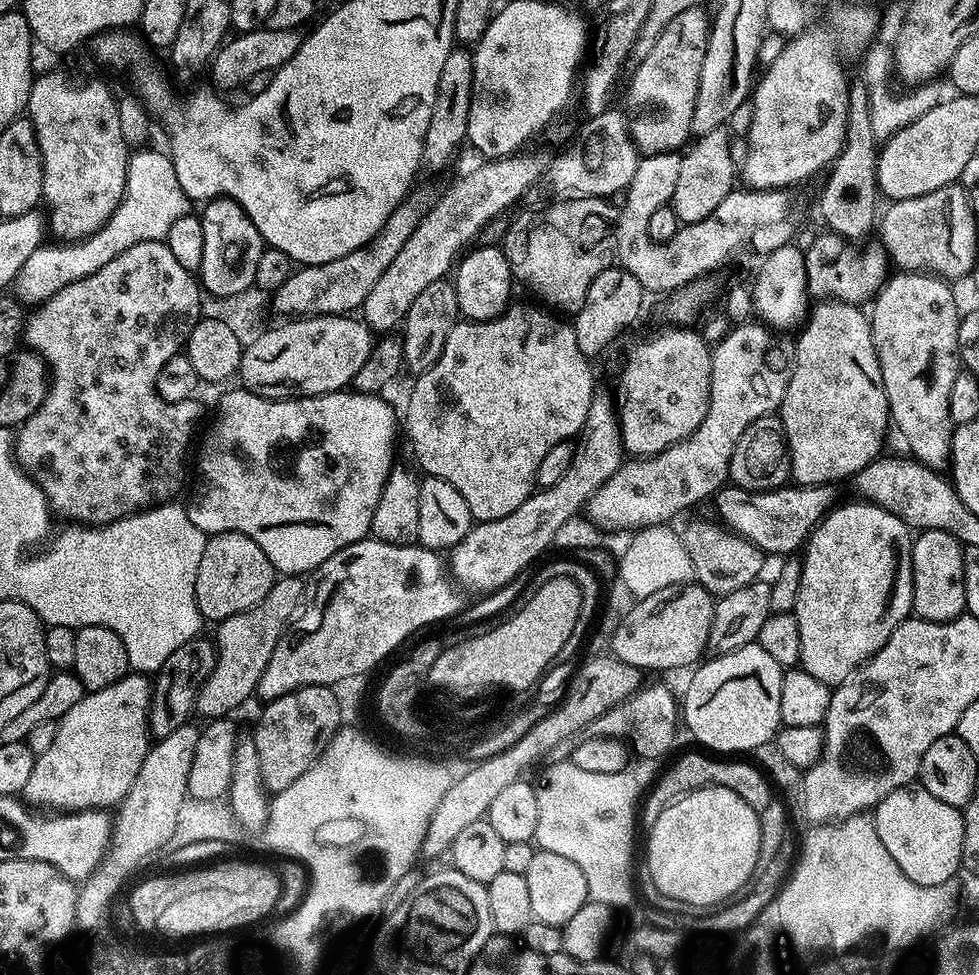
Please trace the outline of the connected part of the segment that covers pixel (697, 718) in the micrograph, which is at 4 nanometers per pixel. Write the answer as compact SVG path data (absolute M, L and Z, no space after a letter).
M747 644L730 654L712 656L705 659L696 670L684 692L684 720L688 723L693 738L700 743L697 745L716 754L748 754L761 744L774 740L782 727L780 703L785 669L774 662L774 658L770 658L770 654L766 654L760 644Z

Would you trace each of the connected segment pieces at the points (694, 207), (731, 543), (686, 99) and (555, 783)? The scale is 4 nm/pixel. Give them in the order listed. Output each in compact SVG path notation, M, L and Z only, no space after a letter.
M727 127L715 128L710 130L710 134L695 137L680 157L678 186L674 186L671 206L684 224L696 224L699 220L705 220L714 214L714 210L718 210L722 198L734 191L732 179L738 172L738 166L731 160L730 142L733 133L728 131Z
M696 520L684 528L684 548L688 551L690 567L695 579L703 584L713 594L733 592L754 583L764 568L765 553L749 543L736 532L729 532L727 528L708 520Z
M703 7L682 10L682 14L678 14L678 18L674 18L674 22L666 26L666 30L662 30L658 42L654 42L654 50L650 50L650 54L646 54L646 58L635 65L636 73L628 84L626 112L630 117L632 140L641 153L675 152L689 143L694 122L694 104L700 85L702 58L708 45L710 31L710 16L704 11Z
M552 762L544 772L544 781L539 781L538 794L538 830L535 843L543 851L562 854L578 866L578 870L588 872L586 886L588 895L596 893L596 884L600 876L612 876L604 884L620 884L620 888L634 888L632 878L632 831L636 828L636 803L641 803L640 784L632 770L614 774L594 774L594 770L582 770L575 762Z

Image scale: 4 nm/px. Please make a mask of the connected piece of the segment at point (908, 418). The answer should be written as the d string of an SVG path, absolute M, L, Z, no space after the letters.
M897 271L895 274L889 275L884 282L884 287L876 293L874 303L870 308L870 319L872 323L873 342L877 350L878 362L881 364L882 382L885 384L885 394L888 399L888 414L891 423L896 424L896 428L900 431L913 457L921 464L928 468L940 470L948 464L948 455L950 454L950 442L952 441L953 423L950 418L950 394L954 390L954 378L956 373L961 371L962 364L958 359L958 326L960 325L961 309L956 309L956 296L952 293L953 285L949 281L931 275L926 272L906 272Z

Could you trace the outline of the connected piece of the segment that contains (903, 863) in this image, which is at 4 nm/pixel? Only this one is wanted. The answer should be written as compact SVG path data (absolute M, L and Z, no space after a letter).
M905 786L881 798L874 819L882 845L912 882L936 885L961 871L963 811L942 802L942 798L934 798L923 786Z

